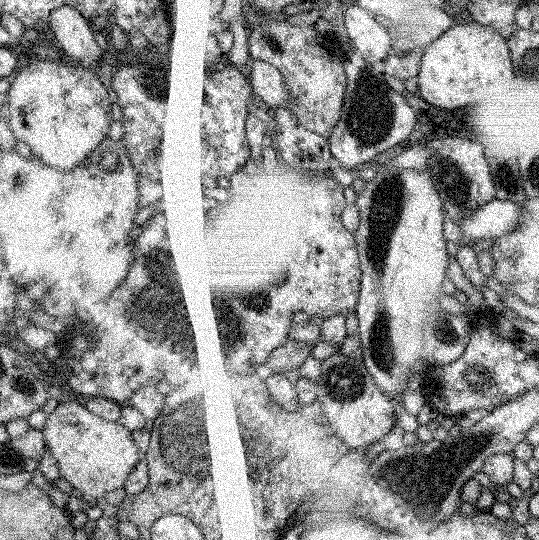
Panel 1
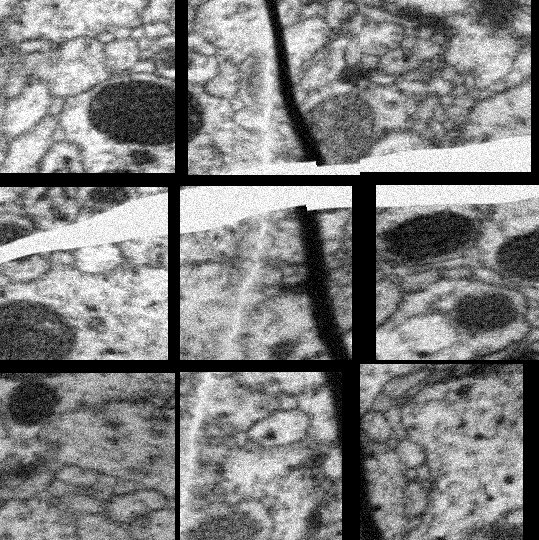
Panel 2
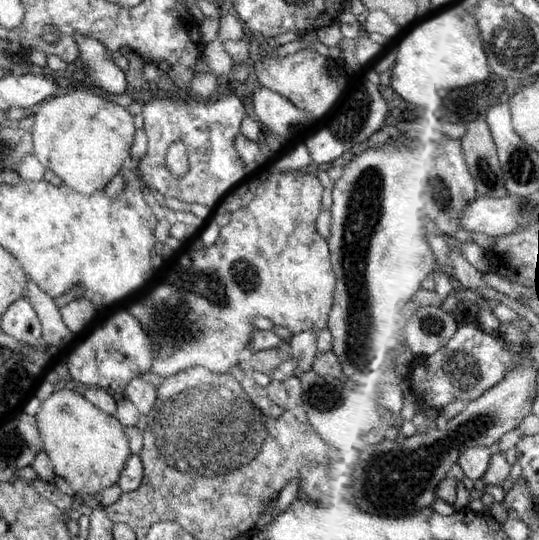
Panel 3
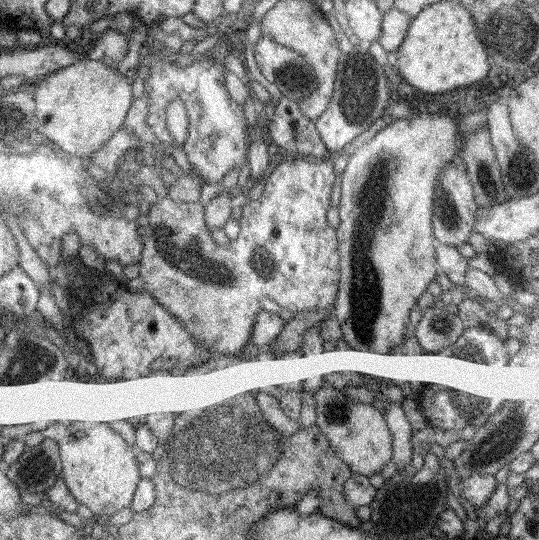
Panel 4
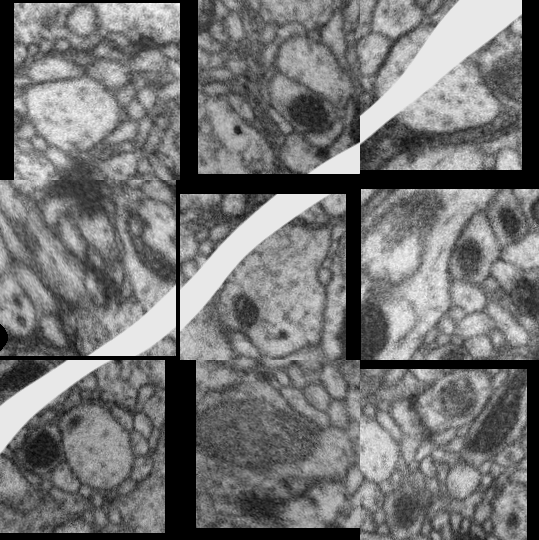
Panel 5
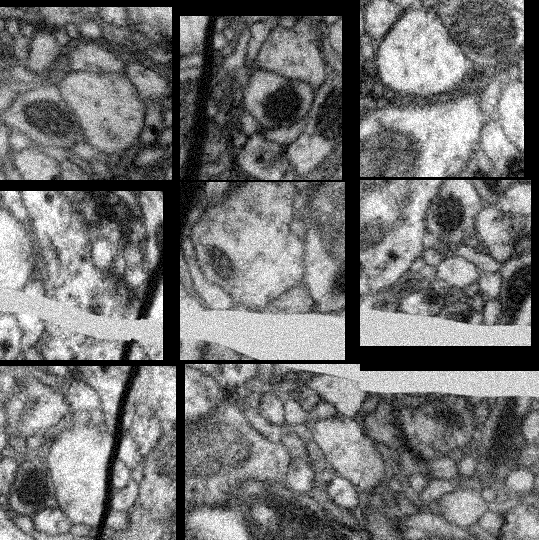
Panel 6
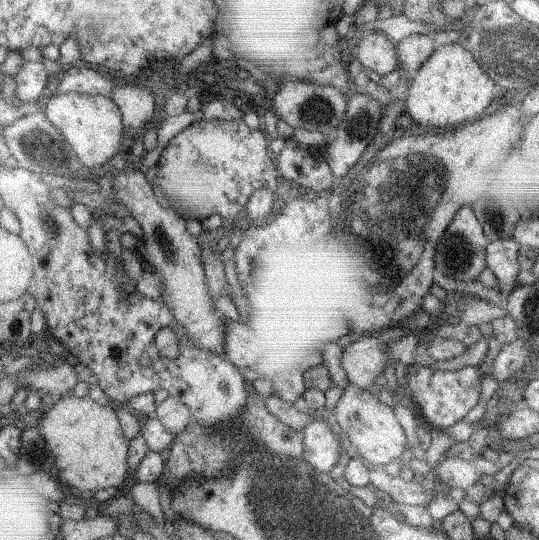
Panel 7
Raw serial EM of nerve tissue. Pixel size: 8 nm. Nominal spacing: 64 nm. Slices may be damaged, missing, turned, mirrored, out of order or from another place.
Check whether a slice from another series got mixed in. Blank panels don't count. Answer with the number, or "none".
2

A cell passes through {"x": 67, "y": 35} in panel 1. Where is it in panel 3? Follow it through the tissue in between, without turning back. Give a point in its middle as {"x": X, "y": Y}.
{"x": 104, "y": 74}

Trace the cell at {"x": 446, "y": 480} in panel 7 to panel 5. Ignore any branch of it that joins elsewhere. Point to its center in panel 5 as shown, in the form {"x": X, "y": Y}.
{"x": 462, "y": 481}

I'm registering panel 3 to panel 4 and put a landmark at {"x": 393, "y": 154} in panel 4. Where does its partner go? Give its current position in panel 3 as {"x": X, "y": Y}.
{"x": 388, "y": 166}

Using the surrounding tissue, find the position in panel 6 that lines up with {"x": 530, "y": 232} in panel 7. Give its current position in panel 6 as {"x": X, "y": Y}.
{"x": 526, "y": 200}

